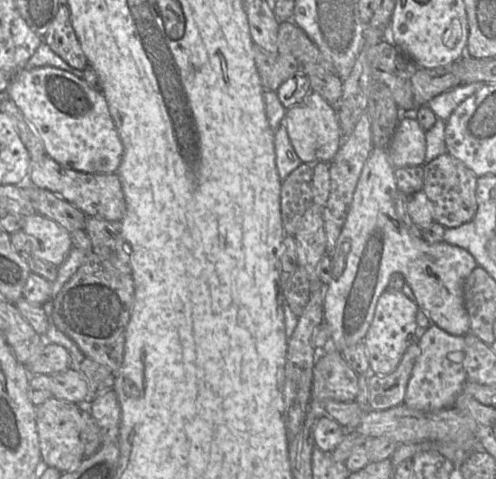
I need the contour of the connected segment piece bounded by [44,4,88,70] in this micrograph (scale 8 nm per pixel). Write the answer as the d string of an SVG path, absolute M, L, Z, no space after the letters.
M61 4L50 25L44 41L70 66L83 70L88 60L72 26L71 13L67 4Z

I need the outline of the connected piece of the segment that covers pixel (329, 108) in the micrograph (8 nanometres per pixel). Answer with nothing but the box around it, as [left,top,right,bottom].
[282,91,342,165]

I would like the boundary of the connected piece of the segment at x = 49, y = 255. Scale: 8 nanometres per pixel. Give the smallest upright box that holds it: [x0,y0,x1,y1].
[22,213,73,266]

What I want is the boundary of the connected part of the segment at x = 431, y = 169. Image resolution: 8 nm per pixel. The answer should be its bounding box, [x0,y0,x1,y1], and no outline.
[422,153,477,228]

